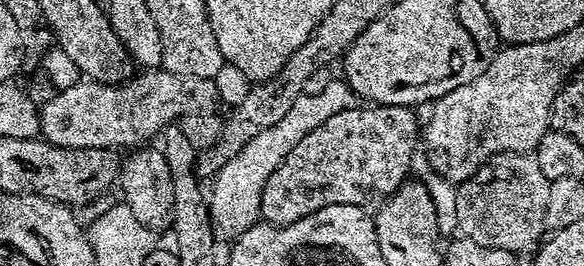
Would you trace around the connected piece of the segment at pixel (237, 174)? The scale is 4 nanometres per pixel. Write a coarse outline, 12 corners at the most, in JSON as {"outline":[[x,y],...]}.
{"outline":[[351,90],[304,92],[215,175],[229,213],[258,219],[267,181]]}

